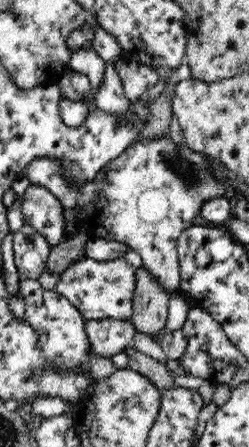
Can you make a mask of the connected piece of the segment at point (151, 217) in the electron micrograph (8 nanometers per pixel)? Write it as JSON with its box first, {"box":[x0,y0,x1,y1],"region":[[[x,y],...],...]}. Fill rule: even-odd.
{"box":[22,135,225,292],"region":[[[167,135],[148,142],[131,144],[119,157],[104,165],[90,181],[78,190],[71,188],[61,176],[57,160],[37,158],[22,173],[30,183],[48,189],[64,205],[78,213],[80,230],[88,230],[97,238],[130,246],[141,258],[143,266],[153,274],[167,292],[180,287],[181,265],[178,238],[195,225],[201,205],[225,193],[225,183],[212,177],[209,157],[193,151],[186,144],[175,145]]]}

